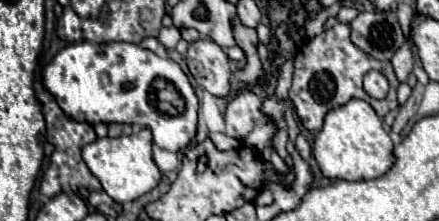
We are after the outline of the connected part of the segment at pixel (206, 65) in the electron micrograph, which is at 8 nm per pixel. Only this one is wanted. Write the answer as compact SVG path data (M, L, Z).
M197 40L187 50L187 66L197 86L217 98L225 98L231 88L231 66L221 46L213 40Z

